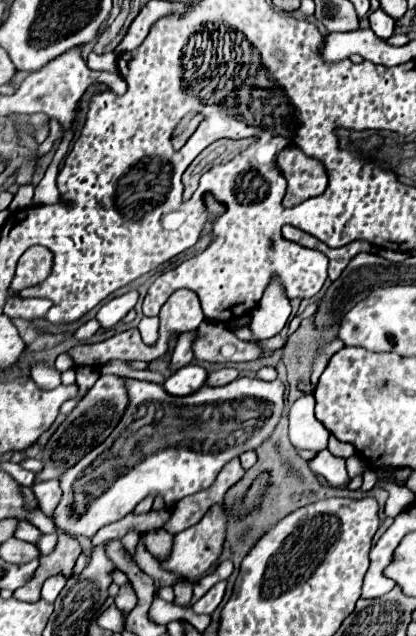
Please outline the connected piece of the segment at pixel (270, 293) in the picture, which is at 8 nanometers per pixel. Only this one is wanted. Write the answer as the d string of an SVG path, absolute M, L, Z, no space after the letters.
M272 280L266 288L260 304L252 312L250 330L258 340L266 340L276 336L288 322L290 316L290 300L284 296L278 280Z

